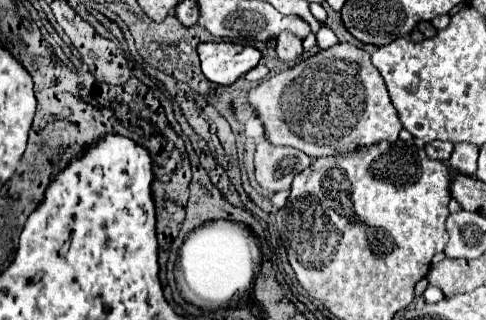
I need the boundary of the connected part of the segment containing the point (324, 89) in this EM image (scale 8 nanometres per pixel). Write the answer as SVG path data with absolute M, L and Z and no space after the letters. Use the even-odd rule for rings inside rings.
M348 43L318 51L296 67L270 77L250 91L248 101L264 121L266 135L274 145L296 147L312 159L338 155L384 139L396 141L402 129L384 77L380 77L366 51ZM332 89L336 89L336 97L328 97Z

